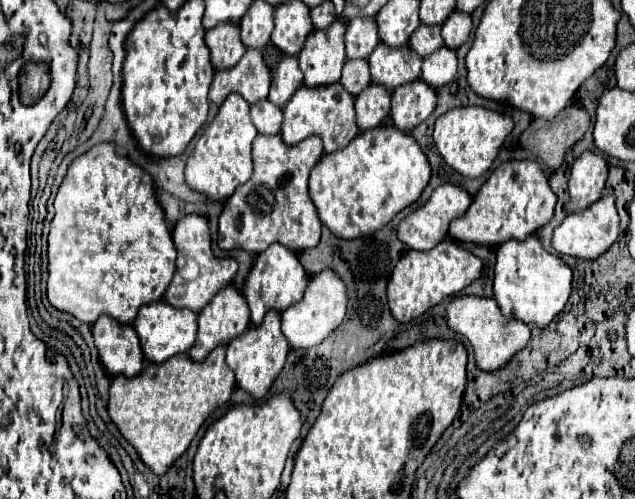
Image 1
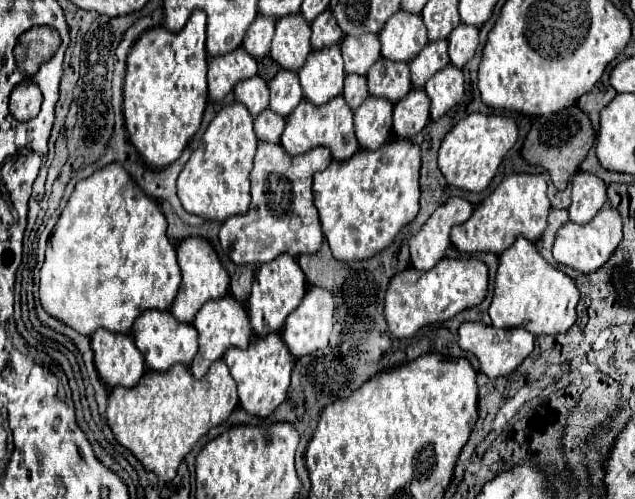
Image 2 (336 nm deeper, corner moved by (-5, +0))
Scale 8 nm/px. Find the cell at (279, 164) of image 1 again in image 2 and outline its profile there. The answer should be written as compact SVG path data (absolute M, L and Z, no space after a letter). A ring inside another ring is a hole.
M261 141L257 145L253 169L251 169L251 195L253 195L251 209L247 215L237 215L237 217L233 215L231 219L227 219L219 231L221 247L229 255L229 259L239 265L259 265L259 263L267 263L283 253L287 253L291 257L299 257L303 253L317 253L323 243L323 233L321 233L321 221L319 221L317 209L313 205L311 183L313 183L313 175L317 171L327 169L329 163L331 163L331 153L325 147L317 147L299 157L293 157L293 155L287 155L281 145ZM293 217L301 219L301 227L297 231L289 229L289 221Z

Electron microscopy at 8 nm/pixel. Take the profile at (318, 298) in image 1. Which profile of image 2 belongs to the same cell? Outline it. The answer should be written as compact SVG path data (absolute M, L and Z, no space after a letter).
M311 287L303 297L299 309L295 309L281 331L281 339L295 359L313 355L329 345L329 333L333 327L335 301L327 289Z

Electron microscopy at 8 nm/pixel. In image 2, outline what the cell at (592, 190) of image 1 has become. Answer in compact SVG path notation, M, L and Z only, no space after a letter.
M579 171L571 183L573 203L569 207L569 217L573 223L587 223L595 213L607 203L607 185L593 173Z

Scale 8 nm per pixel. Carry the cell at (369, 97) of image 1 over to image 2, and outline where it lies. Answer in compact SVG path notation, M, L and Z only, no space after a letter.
M367 97L355 111L355 135L361 149L375 151L391 137L393 103L381 97Z

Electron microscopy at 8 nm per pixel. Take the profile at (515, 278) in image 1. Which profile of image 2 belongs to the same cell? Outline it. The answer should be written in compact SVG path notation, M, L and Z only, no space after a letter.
M523 237L499 255L499 269L495 279L493 301L489 315L493 327L525 327L533 335L565 333L577 321L577 303L581 295L575 283L559 269L547 265L535 245Z

